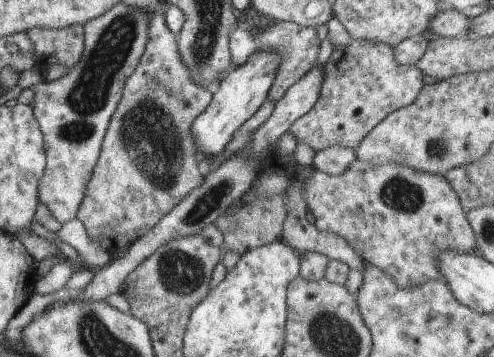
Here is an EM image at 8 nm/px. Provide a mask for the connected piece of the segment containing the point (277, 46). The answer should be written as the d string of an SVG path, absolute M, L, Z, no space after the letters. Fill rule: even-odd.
M276 22L276 24L268 26L266 30L262 30L260 34L256 32L254 40L256 40L256 48L258 48L256 52L266 52L266 54L272 54L278 58L276 76L266 94L266 100L274 100L274 102L280 100L292 84L296 84L310 68L316 66L316 52L318 52L320 40L318 40L318 34L314 28L302 28L292 22Z

